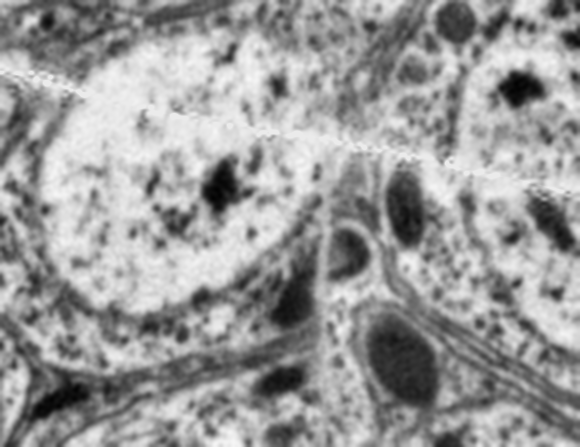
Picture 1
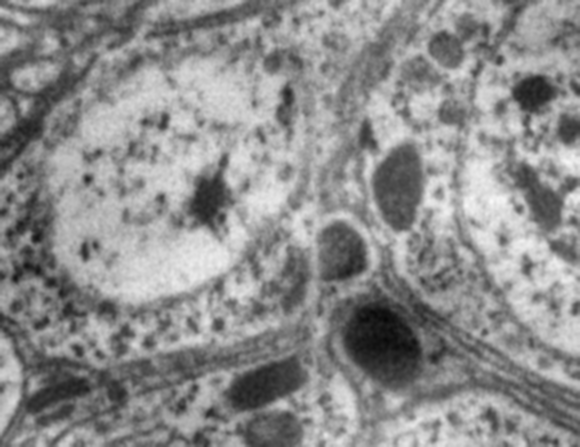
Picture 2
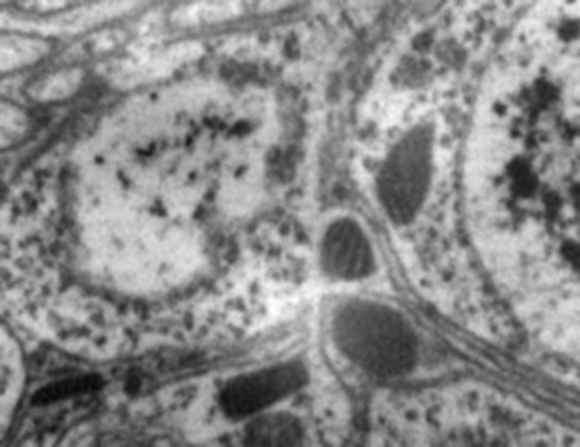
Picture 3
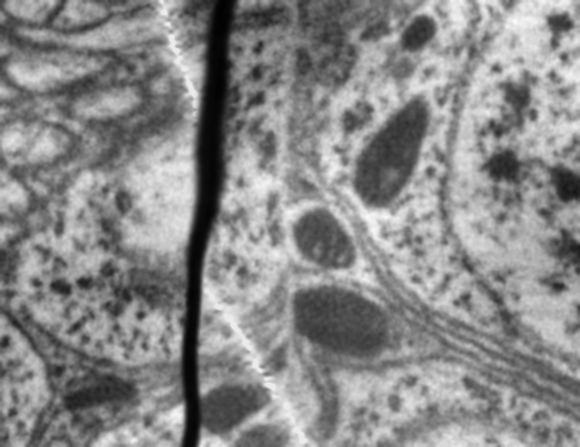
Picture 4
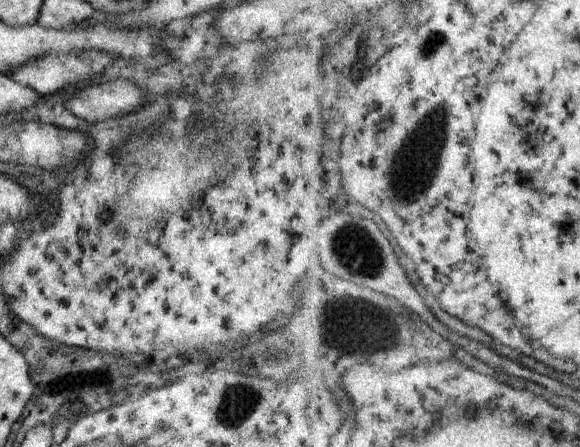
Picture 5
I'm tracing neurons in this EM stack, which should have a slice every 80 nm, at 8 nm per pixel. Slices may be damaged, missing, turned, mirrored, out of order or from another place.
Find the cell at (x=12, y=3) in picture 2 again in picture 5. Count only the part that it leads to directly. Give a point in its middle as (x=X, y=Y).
(x=59, y=10)

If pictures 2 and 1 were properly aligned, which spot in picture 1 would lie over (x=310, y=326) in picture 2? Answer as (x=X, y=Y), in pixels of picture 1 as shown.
(x=319, y=328)

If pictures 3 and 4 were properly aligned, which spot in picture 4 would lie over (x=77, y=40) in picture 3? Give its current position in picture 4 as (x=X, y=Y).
(x=100, y=50)

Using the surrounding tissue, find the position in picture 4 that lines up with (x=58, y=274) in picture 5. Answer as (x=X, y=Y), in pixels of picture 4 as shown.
(x=85, y=284)

